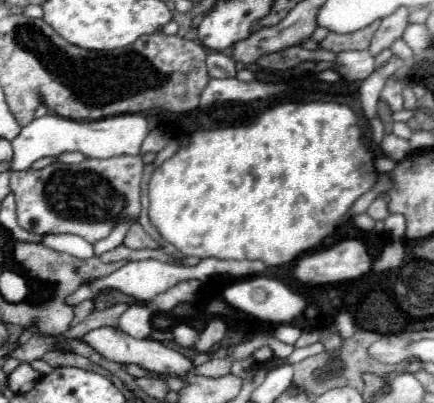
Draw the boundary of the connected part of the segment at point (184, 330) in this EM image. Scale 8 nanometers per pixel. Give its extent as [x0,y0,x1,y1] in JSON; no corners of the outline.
[173,324,199,348]

